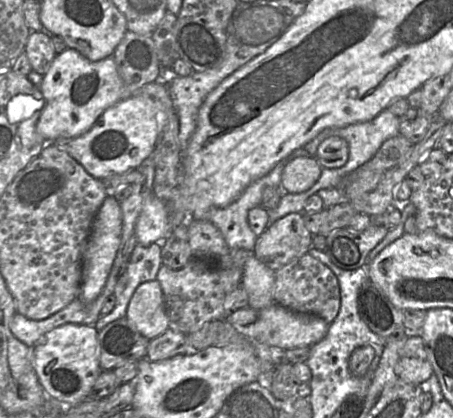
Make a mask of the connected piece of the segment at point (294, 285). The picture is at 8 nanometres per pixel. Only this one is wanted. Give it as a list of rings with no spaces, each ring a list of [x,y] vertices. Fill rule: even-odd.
[[[307,253],[275,271],[274,302],[296,312],[319,316],[330,325],[340,310],[339,282],[327,266]]]

